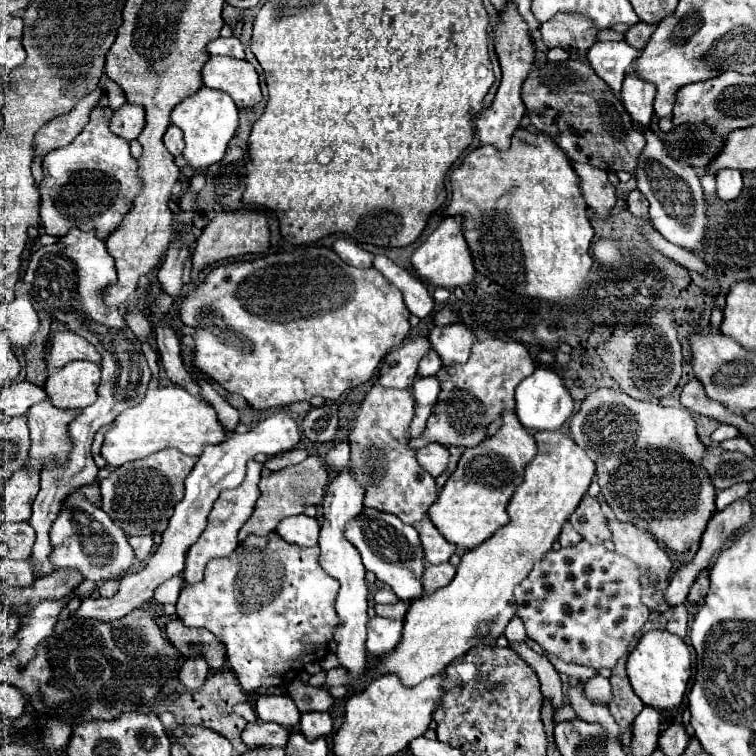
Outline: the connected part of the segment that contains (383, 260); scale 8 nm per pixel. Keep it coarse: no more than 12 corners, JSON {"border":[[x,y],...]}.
{"border":[[387,256],[375,266],[401,290],[411,314],[425,318],[435,302],[427,284]]}

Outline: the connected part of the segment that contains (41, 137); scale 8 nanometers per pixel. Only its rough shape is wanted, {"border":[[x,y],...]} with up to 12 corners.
{"border":[[103,86],[35,134],[35,158],[69,144],[87,124]]}

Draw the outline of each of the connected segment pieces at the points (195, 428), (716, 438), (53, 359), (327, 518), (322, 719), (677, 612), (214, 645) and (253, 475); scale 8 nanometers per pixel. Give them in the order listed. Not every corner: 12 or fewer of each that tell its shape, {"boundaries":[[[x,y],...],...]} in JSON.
{"boundaries":[[[147,390],[115,418],[101,456],[117,468],[163,448],[223,442],[209,402]],[[719,424],[711,434],[713,442],[735,438],[739,432],[735,426]],[[57,332],[45,354],[47,366],[63,368],[73,360],[101,364],[85,338]],[[345,470],[327,486],[321,566],[337,594],[337,656],[351,682],[365,674],[367,586],[345,526],[363,488]],[[329,712],[301,714],[301,732],[307,740],[329,736]],[[675,606],[669,614],[667,630],[671,634],[687,634],[687,610]],[[179,618],[165,628],[185,658],[205,658],[211,670],[225,664],[225,644],[205,628]],[[247,462],[223,490],[207,528],[189,548],[185,584],[203,580],[209,560],[229,556],[259,498],[263,464]]]}

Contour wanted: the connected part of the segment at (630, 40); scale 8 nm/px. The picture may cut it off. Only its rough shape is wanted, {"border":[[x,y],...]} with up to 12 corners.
{"border":[[637,22],[625,34],[625,42],[643,50],[655,32],[655,24]]}

